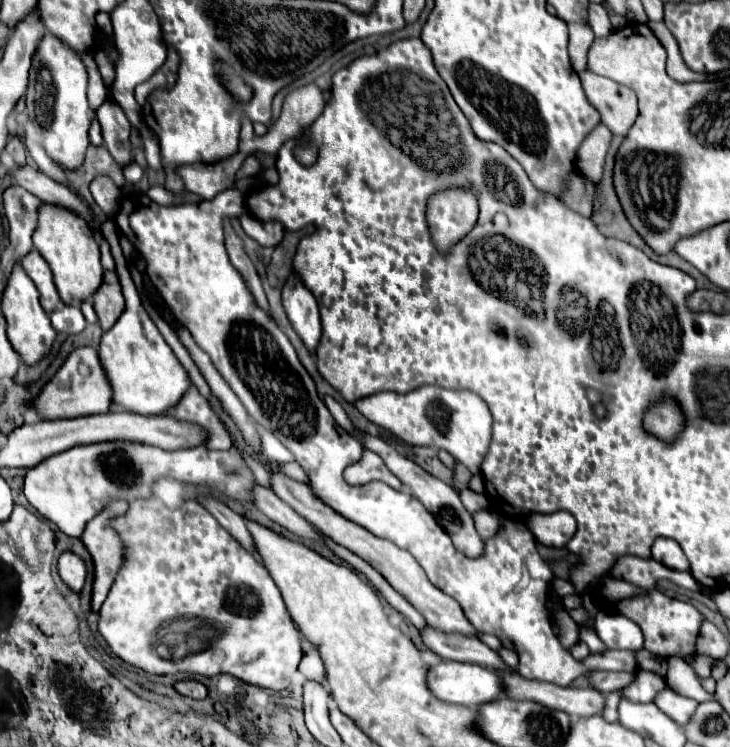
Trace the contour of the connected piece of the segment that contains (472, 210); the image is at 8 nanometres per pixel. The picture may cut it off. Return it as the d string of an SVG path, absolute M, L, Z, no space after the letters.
M446 188L430 196L426 222L438 252L458 244L478 220L478 200L470 188Z

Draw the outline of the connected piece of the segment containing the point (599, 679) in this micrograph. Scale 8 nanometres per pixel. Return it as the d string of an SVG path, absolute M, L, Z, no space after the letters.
M596 670L590 676L594 688L598 688L604 694L626 688L628 684L634 682L634 678L636 678L636 672L600 672L600 670Z

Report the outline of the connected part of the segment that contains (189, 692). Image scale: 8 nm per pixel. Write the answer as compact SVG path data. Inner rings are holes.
M184 680L184 682L176 682L176 692L178 694L182 694L182 696L190 696L190 698L194 698L194 700L202 700L202 698L206 698L206 688L200 684L200 682L196 682L196 680Z

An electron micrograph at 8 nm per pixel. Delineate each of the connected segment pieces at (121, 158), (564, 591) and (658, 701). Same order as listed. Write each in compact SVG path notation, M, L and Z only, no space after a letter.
M106 100L96 112L96 118L102 126L102 136L108 152L112 154L114 162L124 168L134 162L132 146L130 146L130 122L124 116L122 108L114 104L112 100Z
M554 578L554 580L552 580L552 590L554 590L558 596L578 594L578 592L574 590L574 586L572 586L568 580L560 580L560 578Z
M670 688L662 690L656 698L654 704L668 716L672 718L676 724L686 724L686 720L690 720L690 714L694 714L694 708L698 706L698 702L684 698L680 694L674 694Z

